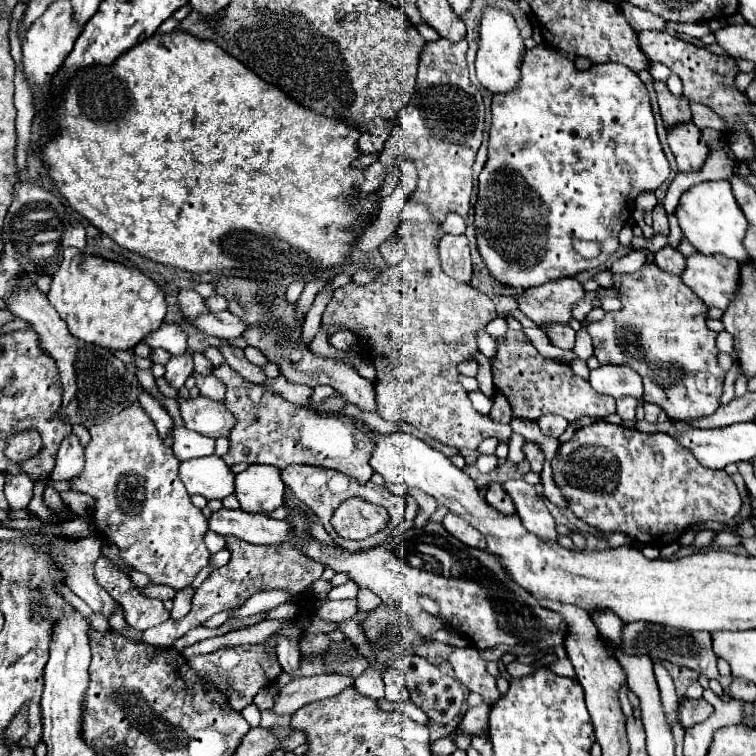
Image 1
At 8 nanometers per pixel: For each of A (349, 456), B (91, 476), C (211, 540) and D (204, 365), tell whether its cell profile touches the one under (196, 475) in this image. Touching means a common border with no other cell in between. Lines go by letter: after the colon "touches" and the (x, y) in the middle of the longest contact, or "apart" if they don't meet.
A: touches (225, 463)
B: touches (182, 480)
C: apart
D: apart

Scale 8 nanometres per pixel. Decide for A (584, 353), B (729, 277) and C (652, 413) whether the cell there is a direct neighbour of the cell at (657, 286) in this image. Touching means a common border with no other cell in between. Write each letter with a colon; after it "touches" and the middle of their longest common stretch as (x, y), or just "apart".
A: touches (590, 339)
B: touches (693, 292)
C: touches (658, 407)

